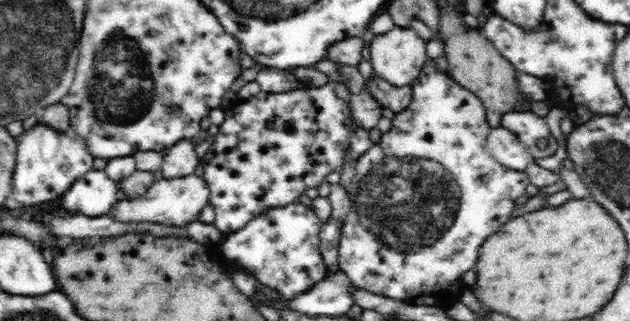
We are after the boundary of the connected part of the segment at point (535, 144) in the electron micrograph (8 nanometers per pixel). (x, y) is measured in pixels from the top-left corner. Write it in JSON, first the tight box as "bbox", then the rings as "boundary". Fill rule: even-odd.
{"bbox":[502,111,558,160],"boundary":[[[515,111],[504,114],[502,125],[512,131],[535,160],[554,157],[558,146],[558,133],[548,128],[544,118],[534,115],[532,111]]]}

